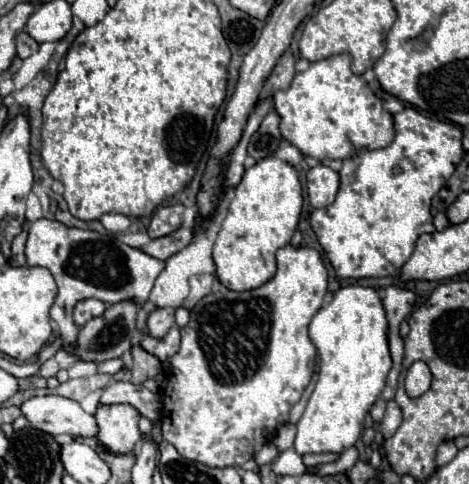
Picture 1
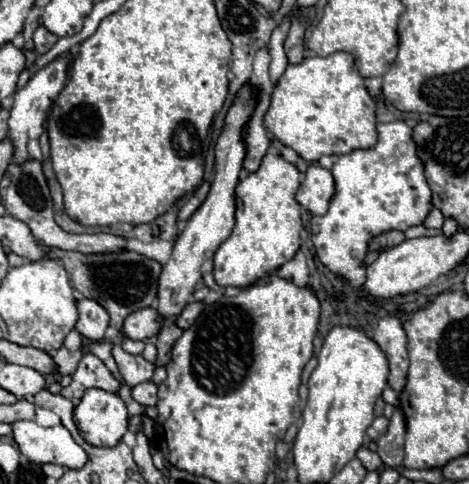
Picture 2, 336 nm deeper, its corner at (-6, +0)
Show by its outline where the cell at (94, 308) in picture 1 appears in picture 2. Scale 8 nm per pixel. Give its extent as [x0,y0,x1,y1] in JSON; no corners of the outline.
[76,298,108,340]

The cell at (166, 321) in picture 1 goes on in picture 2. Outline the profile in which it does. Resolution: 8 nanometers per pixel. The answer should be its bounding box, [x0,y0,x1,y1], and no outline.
[122,308,164,340]

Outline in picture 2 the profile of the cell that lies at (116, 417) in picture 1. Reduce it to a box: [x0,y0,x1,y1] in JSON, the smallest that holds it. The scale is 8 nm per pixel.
[74,388,128,448]

